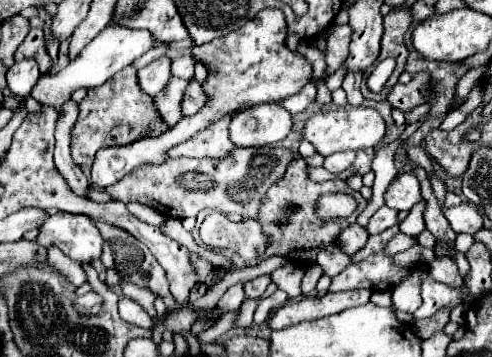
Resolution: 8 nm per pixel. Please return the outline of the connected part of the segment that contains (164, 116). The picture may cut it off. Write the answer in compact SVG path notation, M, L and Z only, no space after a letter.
M173 77L167 83L167 87L155 97L157 113L167 127L173 127L181 119L181 99L183 99L185 87L187 87L185 79Z

